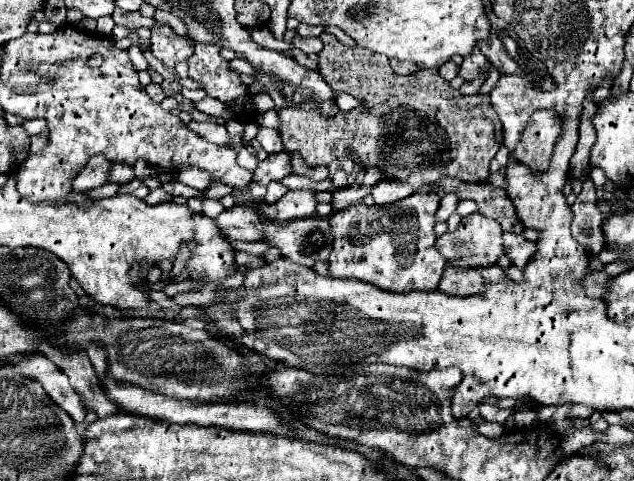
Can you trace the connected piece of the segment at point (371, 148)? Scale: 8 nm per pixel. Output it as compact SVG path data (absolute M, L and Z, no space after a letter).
M323 33L323 51L319 53L319 75L331 85L333 97L341 93L351 93L359 99L359 107L351 111L339 111L333 117L321 113L321 109L311 109L303 113L283 113L281 117L281 137L285 151L299 151L305 163L313 167L329 167L333 159L351 155L351 159L363 167L377 167L385 179L405 183L413 189L421 189L427 183L437 181L439 177L455 177L467 183L481 183L489 175L489 161L495 157L503 145L501 121L495 115L495 109L489 103L489 95L461 95L453 91L449 83L437 73L437 69L425 69L423 73L397 75L389 59L377 53L371 53L363 47L347 47L335 35Z

